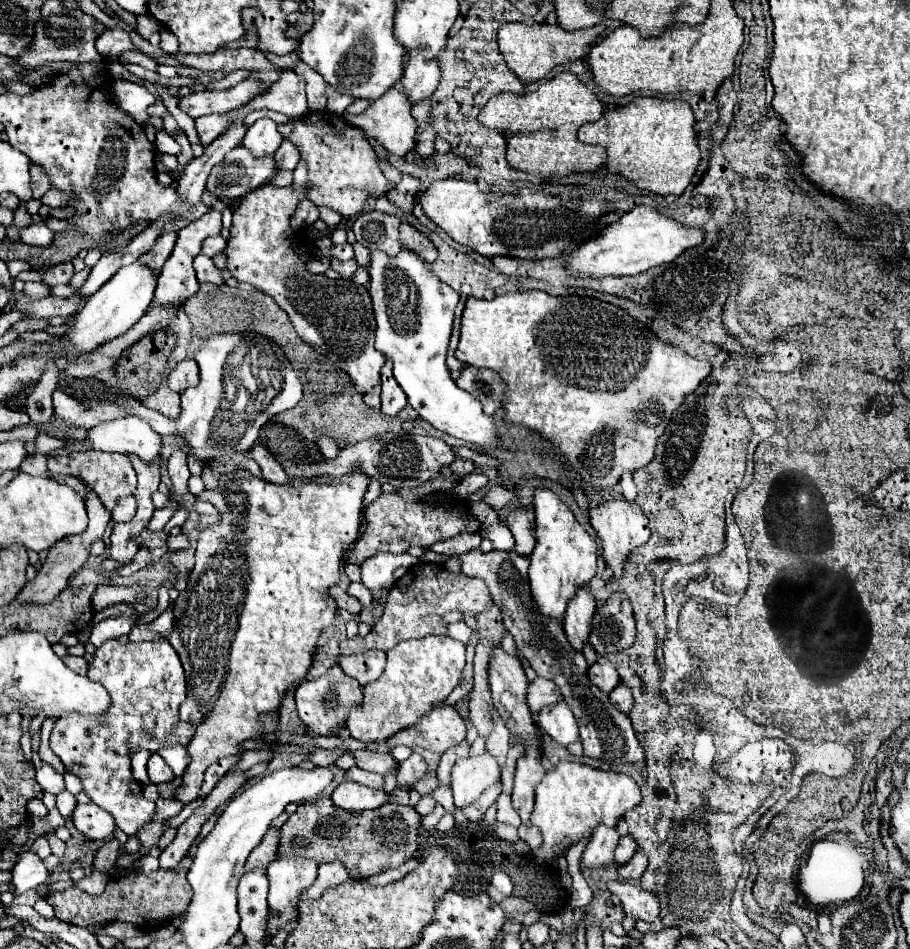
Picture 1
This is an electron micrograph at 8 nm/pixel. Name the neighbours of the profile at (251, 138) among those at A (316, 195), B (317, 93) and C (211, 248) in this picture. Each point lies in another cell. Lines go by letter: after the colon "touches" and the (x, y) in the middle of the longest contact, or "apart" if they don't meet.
A: touches (279, 132)
B: apart
C: apart

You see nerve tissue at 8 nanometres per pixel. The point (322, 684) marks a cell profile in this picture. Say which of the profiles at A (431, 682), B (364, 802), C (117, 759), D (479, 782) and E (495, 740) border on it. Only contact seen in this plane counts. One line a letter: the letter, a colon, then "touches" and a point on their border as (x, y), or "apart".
A: touches (355, 707)
B: apart
C: apart
D: apart
E: apart

